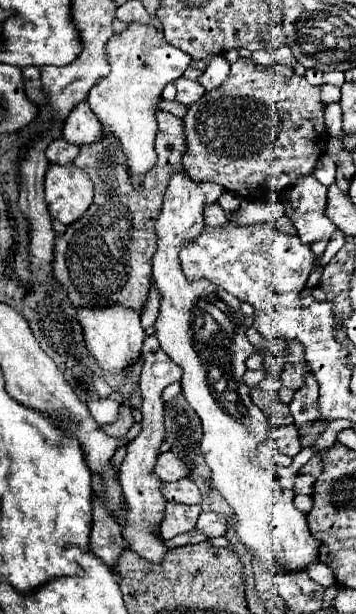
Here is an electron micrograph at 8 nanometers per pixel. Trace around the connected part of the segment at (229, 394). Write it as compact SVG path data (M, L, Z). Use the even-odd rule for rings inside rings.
M173 175L165 193L163 209L157 219L157 253L153 255L153 283L161 293L161 307L159 317L155 321L157 339L161 343L161 349L183 369L181 387L183 397L193 407L193 411L201 417L203 425L203 439L201 439L201 453L211 467L213 475L211 481L215 489L221 493L221 497L231 507L231 523L237 533L237 539L249 549L253 559L265 567L265 571L273 573L277 571L305 571L311 563L319 561L319 541L309 533L305 515L293 507L293 477L299 471L299 467L269 467L265 469L259 463L257 457L257 445L267 439L269 425L265 421L265 415L255 403L251 403L249 387L243 383L243 373L247 371L245 359L255 351L255 347L249 343L245 335L245 319L241 313L241 301L223 291L223 287L215 287L215 283L207 283L207 279L189 281L183 275L181 263L179 263L179 251L183 249L183 243L189 243L191 239L197 239L203 233L203 207L207 203L217 201L225 193L223 187L217 183L189 183L187 175Z

